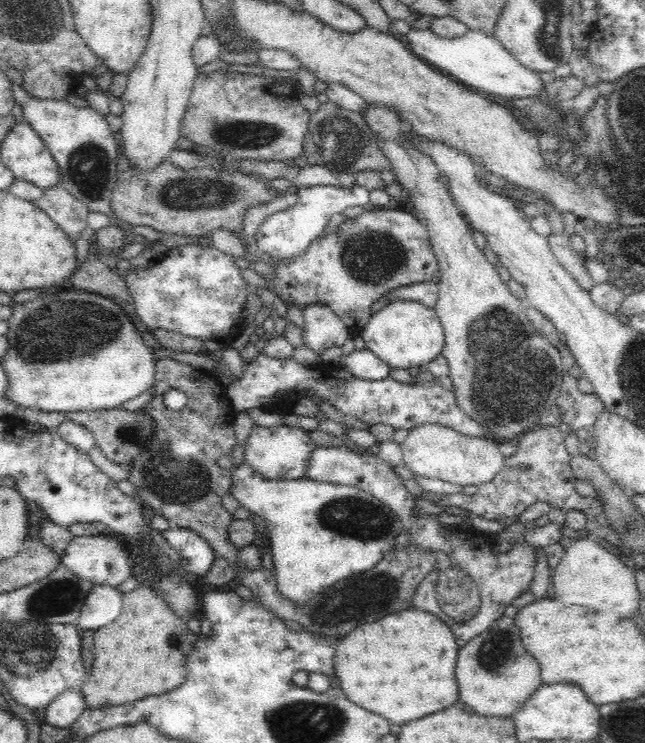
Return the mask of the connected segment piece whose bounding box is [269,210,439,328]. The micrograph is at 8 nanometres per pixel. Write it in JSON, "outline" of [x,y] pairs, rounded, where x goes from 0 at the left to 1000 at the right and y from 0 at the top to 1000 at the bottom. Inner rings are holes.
{"outline":[[[623,283],[564,284],[555,293],[536,295],[518,315],[501,315],[479,328],[467,343],[453,350],[436,350],[434,358],[425,361],[428,374],[417,377],[426,396],[439,406],[454,406],[460,412],[496,408],[509,412],[536,440],[561,441],[574,431],[574,412],[602,390],[648,380],[670,378],[681,366],[681,357],[668,327],[665,312],[636,285]]]}

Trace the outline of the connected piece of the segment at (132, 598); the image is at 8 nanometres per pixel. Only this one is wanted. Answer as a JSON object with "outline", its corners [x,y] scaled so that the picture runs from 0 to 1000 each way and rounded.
{"outline":[[[214,789],[208,794],[189,798],[189,826],[174,837],[146,851],[146,891],[143,902],[133,910],[133,918],[127,921],[130,949],[133,954],[152,952],[178,952],[183,948],[208,945],[233,934],[254,934],[270,926],[276,926],[288,915],[288,883],[301,872],[312,855],[298,853],[288,843],[288,834],[273,829],[264,814],[233,790]]]}

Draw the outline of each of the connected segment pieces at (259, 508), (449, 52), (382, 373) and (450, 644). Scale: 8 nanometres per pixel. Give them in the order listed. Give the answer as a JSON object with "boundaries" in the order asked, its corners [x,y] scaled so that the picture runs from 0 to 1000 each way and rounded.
{"boundaries":[[[[375,619],[358,633],[357,666],[372,682],[405,694],[412,703],[412,717],[419,728],[425,759],[428,795],[443,809],[471,816],[490,799],[519,783],[564,770],[589,756],[592,748],[611,736],[614,721],[626,711],[616,692],[595,676],[564,661],[536,653],[515,651],[478,645],[419,646],[397,635]]],[[[640,35],[628,47],[628,62],[642,74],[664,86],[676,89],[679,94],[695,100],[710,112],[760,131],[834,129],[840,116],[845,114],[834,104],[833,96],[816,92],[808,83],[803,83],[766,47],[732,38],[710,51],[691,51],[673,46],[667,39],[648,39]]],[[[571,470],[530,476],[519,491],[564,511],[592,511],[602,507],[602,501],[605,501],[605,494]]],[[[639,818],[561,840],[532,857],[519,875],[516,902],[543,945],[625,976],[712,942],[704,913],[710,875],[702,852],[685,834]]]]}

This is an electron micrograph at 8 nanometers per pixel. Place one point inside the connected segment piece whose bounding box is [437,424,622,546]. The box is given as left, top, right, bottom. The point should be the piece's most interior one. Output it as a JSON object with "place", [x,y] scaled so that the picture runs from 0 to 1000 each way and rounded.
{"place":[836,634]}

